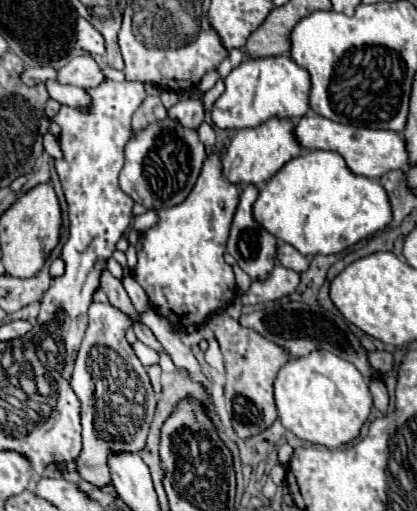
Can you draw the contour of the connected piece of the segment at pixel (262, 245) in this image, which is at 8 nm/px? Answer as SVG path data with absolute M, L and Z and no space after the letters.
M245 185L241 199L239 199L239 207L235 211L233 217L233 225L231 225L231 235L227 241L227 253L233 255L237 259L237 265L251 277L251 279L265 279L269 275L269 271L273 269L273 261L275 261L275 251L277 251L277 239L265 231L253 217L253 203L259 195L259 187L255 185Z

